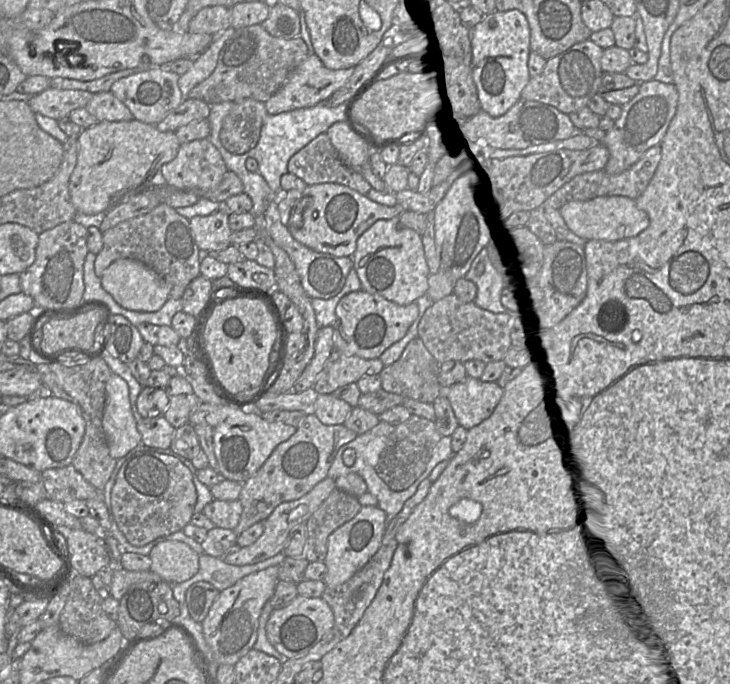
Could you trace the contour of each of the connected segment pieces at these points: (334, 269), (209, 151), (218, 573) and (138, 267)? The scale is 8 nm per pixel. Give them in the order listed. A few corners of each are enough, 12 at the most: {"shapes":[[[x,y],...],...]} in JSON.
{"shapes":[[[277,204],[264,212],[269,236],[295,265],[311,299],[335,297],[351,257],[316,252],[296,241]],[[208,138],[181,144],[166,185],[214,189],[227,171]],[[279,553],[262,562],[236,566],[199,555],[190,586],[205,581],[223,591],[249,574],[280,566]],[[121,258],[101,285],[123,308],[156,312],[169,299],[164,279]]]}

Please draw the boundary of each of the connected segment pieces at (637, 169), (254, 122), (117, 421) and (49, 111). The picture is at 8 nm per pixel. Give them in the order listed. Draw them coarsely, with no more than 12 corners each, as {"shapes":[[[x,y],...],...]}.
{"shapes":[[[661,146],[619,174],[579,174],[542,206],[606,195],[636,199],[647,188]],[[242,99],[223,120],[229,152],[257,145],[269,113],[265,102]],[[126,381],[106,382],[102,428],[110,456],[141,444]],[[49,87],[27,102],[34,113],[60,120],[85,108],[93,93]]]}

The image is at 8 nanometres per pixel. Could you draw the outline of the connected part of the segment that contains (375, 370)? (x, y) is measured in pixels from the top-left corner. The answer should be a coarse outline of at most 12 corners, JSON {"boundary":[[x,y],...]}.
{"boundary":[[333,349],[313,388],[332,394],[363,376],[379,374],[379,358]]}

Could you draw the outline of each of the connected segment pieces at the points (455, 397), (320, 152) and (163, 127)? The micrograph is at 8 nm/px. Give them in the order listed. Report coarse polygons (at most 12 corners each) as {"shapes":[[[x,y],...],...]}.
{"shapes":[[[469,376],[444,390],[459,426],[492,415],[503,392]],[[326,133],[295,153],[288,172],[307,185],[335,183],[366,195]],[[185,97],[157,125],[176,132],[190,122],[208,119],[211,105]]]}

